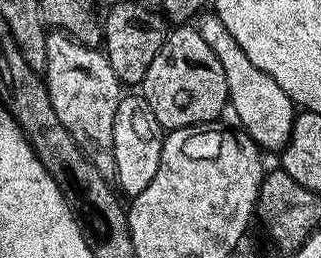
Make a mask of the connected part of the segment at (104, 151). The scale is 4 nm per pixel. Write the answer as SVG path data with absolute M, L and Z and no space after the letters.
M53 31L47 36L47 59L43 74L45 89L59 115L59 123L67 127L67 135L75 139L79 151L106 177L116 174L113 154L115 111L123 96L121 80L115 75L108 57L100 48L85 45L64 31Z

